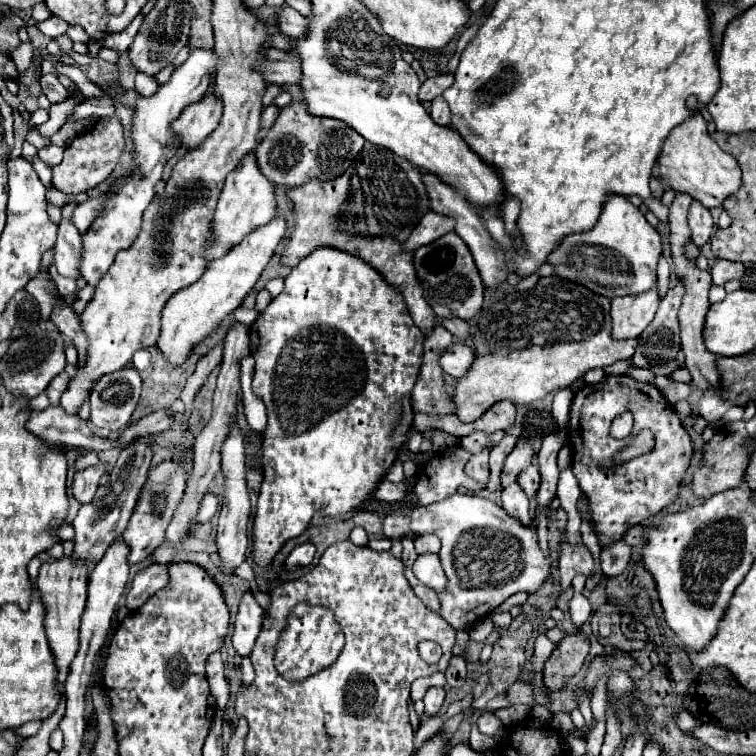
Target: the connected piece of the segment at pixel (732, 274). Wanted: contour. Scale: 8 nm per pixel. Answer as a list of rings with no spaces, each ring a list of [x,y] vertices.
[[[715,258],[713,266],[711,266],[711,276],[713,276],[713,284],[717,284],[717,286],[721,286],[721,284],[725,284],[729,280],[741,280],[743,264]]]

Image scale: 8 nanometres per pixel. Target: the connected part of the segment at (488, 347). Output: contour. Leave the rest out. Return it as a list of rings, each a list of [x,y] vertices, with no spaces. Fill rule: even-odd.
[[[555,274],[539,278],[531,288],[523,292],[511,292],[493,302],[487,310],[471,320],[471,338],[475,362],[465,376],[457,378],[453,392],[455,414],[463,422],[475,422],[487,408],[491,408],[499,400],[511,400],[517,406],[541,400],[549,392],[571,386],[591,368],[605,368],[619,360],[629,360],[635,354],[637,344],[637,338],[621,342],[611,340],[609,300],[605,296],[583,288],[581,284],[571,284],[571,280],[563,280]]]

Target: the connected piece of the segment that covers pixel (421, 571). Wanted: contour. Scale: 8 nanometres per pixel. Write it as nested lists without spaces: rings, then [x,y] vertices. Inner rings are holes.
[[[419,554],[415,564],[413,564],[413,574],[417,576],[417,580],[421,580],[423,584],[431,586],[435,592],[443,592],[445,584],[447,584],[447,576],[441,568],[439,556],[437,554]]]

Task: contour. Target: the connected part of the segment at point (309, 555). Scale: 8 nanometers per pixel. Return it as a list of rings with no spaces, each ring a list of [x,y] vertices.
[[[311,542],[307,544],[299,544],[291,550],[291,554],[285,558],[285,568],[287,570],[297,570],[297,568],[303,568],[307,564],[311,564],[315,556],[315,546]]]

